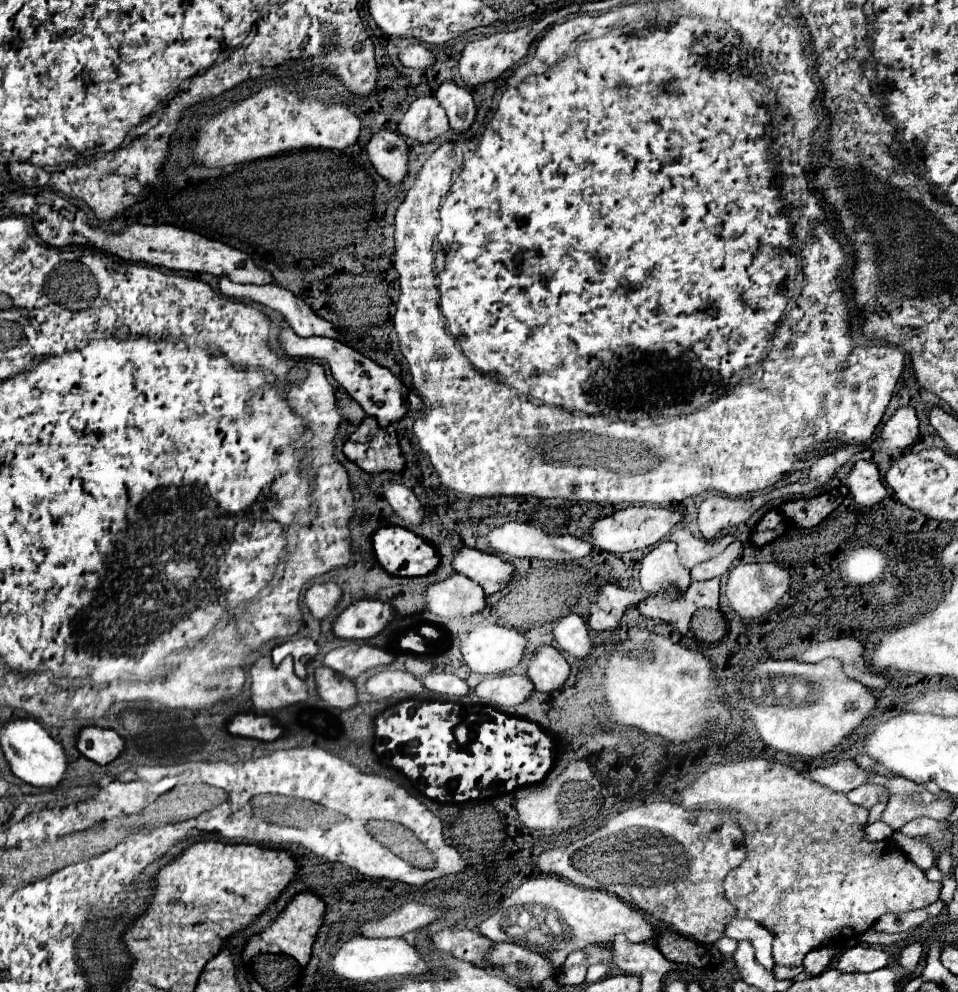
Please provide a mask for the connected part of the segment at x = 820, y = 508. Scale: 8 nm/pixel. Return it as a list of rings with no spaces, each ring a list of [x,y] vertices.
[[[842,485],[838,489],[820,493],[816,497],[786,501],[780,505],[780,511],[794,527],[814,527],[842,503],[844,495],[846,487]]]

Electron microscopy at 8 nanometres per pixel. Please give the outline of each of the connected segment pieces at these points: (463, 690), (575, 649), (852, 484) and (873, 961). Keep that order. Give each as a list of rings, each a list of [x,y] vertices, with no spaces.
[[[428,673],[426,677],[422,677],[422,683],[428,691],[448,695],[448,697],[464,697],[470,691],[466,681],[452,673]]]
[[[570,613],[566,617],[560,617],[552,625],[552,633],[556,643],[560,645],[562,651],[574,657],[586,657],[590,653],[590,639],[588,639],[588,625],[586,621]]]
[[[856,461],[844,485],[848,487],[848,495],[860,505],[874,505],[886,497],[878,467],[872,461]]]
[[[852,947],[846,949],[836,961],[836,969],[842,973],[870,973],[888,965],[888,953],[876,947]]]

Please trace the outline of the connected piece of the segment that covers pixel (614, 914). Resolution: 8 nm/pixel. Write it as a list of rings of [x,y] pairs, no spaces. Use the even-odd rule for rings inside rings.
[[[538,875],[524,881],[516,891],[502,899],[496,913],[476,925],[476,931],[490,941],[510,941],[536,953],[550,953],[556,965],[564,963],[568,953],[582,949],[590,943],[610,943],[618,933],[622,933],[628,941],[634,943],[652,941],[652,937],[656,935],[654,927],[646,923],[642,913],[638,913],[634,907],[626,905],[618,897],[606,891],[578,887],[556,875]],[[594,921],[598,923],[598,941],[592,937],[596,931]]]

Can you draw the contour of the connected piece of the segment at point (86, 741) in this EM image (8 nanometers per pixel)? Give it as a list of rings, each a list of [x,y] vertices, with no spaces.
[[[82,727],[76,733],[76,747],[84,757],[92,759],[98,765],[106,765],[120,755],[124,741],[114,729]]]

